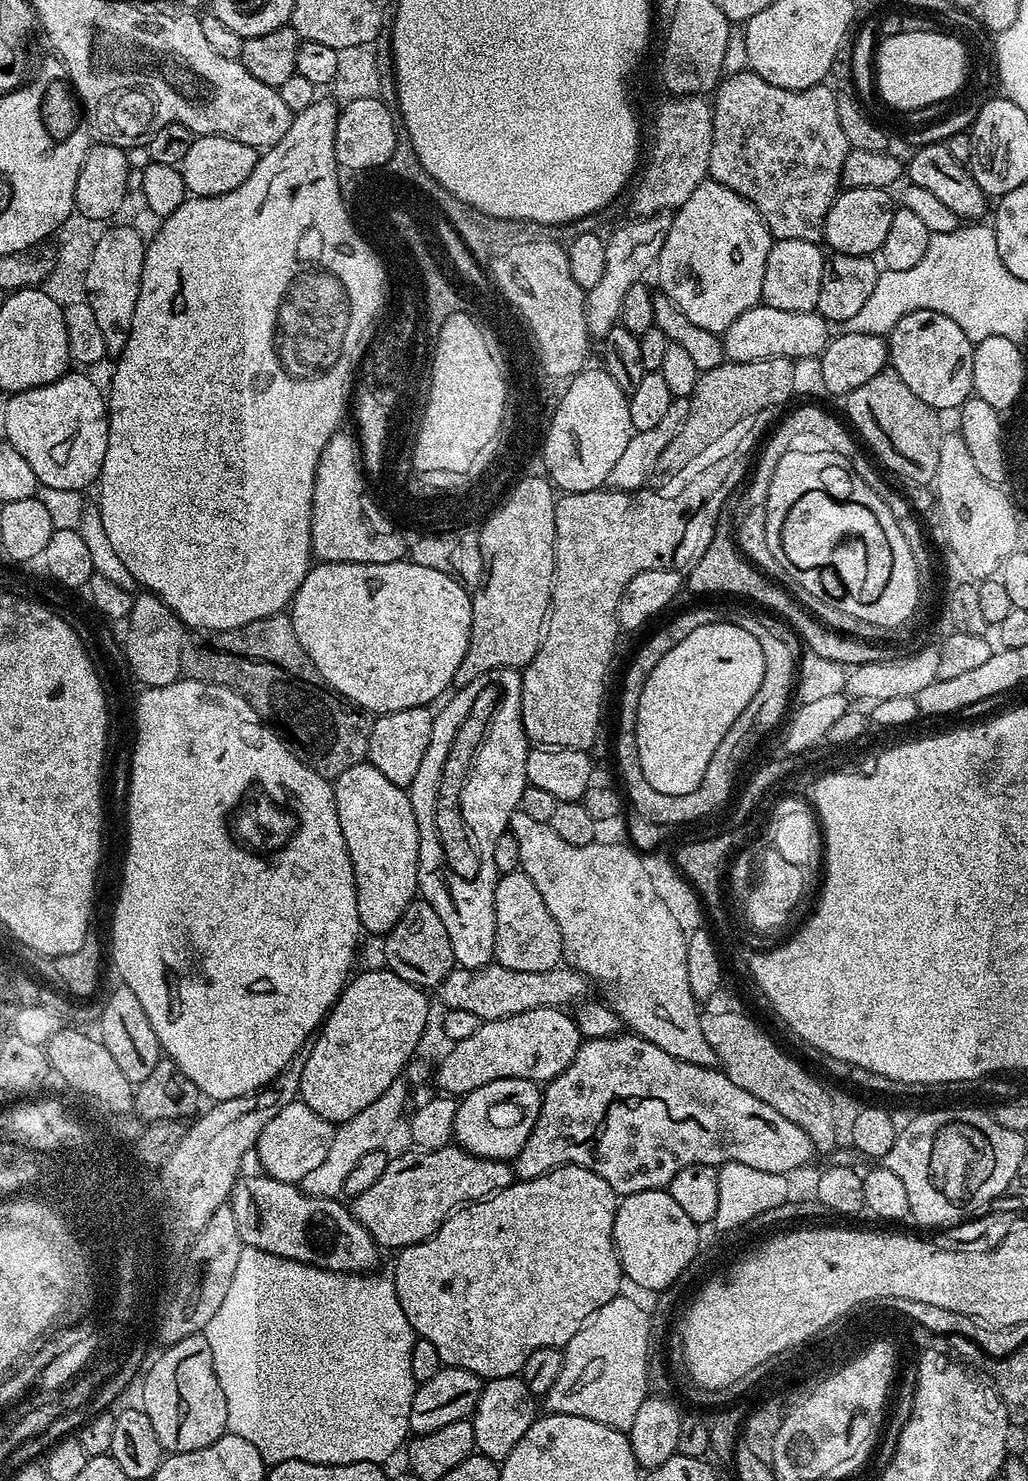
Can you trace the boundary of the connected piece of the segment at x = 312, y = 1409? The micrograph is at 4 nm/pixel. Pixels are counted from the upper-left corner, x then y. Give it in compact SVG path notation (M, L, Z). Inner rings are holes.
M244 1246L238 1258L238 1266L230 1279L229 1290L221 1302L217 1313L210 1319L203 1331L210 1342L210 1354L214 1358L214 1370L222 1386L226 1400L227 1431L238 1438L246 1438L258 1450L265 1465L281 1464L287 1460L301 1460L315 1464L353 1464L370 1462L383 1465L396 1451L405 1447L410 1436L410 1402L414 1402L417 1390L414 1374L410 1374L410 1350L418 1339L398 1302L395 1279L376 1274L358 1272L331 1272L328 1268L316 1268L313 1264L303 1264L297 1260L287 1260L257 1248Z

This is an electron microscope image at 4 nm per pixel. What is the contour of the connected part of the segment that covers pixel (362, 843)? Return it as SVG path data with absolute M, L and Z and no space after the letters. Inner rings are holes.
M367 762L335 777L332 797L354 874L360 927L365 933L387 934L418 892L418 832L410 798L405 789Z

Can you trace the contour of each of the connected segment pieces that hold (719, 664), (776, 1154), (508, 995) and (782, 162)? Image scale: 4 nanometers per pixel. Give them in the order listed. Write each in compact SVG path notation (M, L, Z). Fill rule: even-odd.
M705 622L694 628L644 679L636 711L642 774L662 794L688 794L702 782L710 758L763 678L762 646L742 626Z
M617 1034L585 1039L581 1043L580 1049L574 1054L570 1066L566 1066L566 1070L562 1070L562 1074L558 1074L543 1085L540 1113L530 1130L530 1138L526 1138L526 1146L522 1146L522 1150L514 1158L514 1176L516 1180L533 1180L543 1172L550 1172L565 1164L577 1164L579 1168L585 1168L601 1176L612 1187L613 1192L621 1197L626 1197L635 1192L655 1192L667 1189L674 1174L678 1174L678 1170L682 1170L686 1166L741 1164L742 1166L754 1166L754 1170L766 1170L766 1174L783 1176L792 1174L795 1168L800 1168L803 1164L810 1163L812 1155L814 1155L812 1139L808 1137L806 1130L794 1126L794 1122L790 1122L790 1118L778 1114L778 1110L774 1110L774 1106L766 1106L766 1102L762 1102L762 1098L754 1098L754 1094L750 1094L750 1090L746 1090L742 1086L734 1086L734 1082L730 1082L728 1075L719 1067L703 1068L697 1064L682 1062L678 1058L666 1054L666 1050L654 1046L649 1040L643 1040L638 1035Z
M493 962L483 968L453 967L451 974L445 976L439 985L438 992L444 995L445 1009L470 1010L470 1014L478 1014L483 1022L510 1018L535 1008L555 1008L566 1006L566 1003L575 1005L587 997L584 995L588 988L588 977L575 968L557 966L545 972L519 972Z
M745 70L725 75L714 89L713 145L707 175L755 206L776 240L820 244L824 240L828 212L842 188L840 175L850 145L840 121L837 93L826 85L821 82L809 88L790 90L766 82L757 72Z

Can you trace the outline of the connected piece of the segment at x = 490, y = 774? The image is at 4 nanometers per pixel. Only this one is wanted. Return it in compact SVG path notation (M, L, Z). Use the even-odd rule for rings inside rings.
M515 684L511 690L502 692L484 740L474 754L472 765L468 767L460 795L462 818L478 850L480 863L478 880L481 885L495 885L498 879L494 866L494 842L498 842L503 832L509 831L512 814L520 806L522 790L529 785L526 774L526 758L529 751L530 741L524 732L520 713L520 686Z

